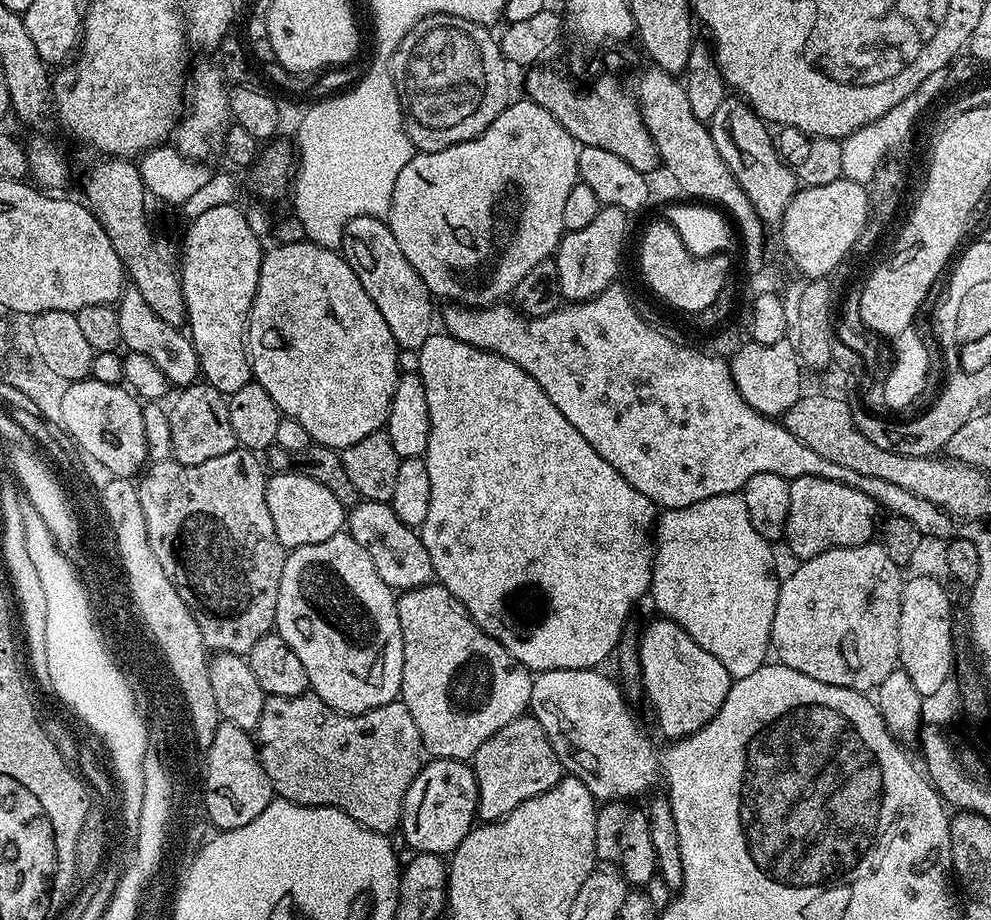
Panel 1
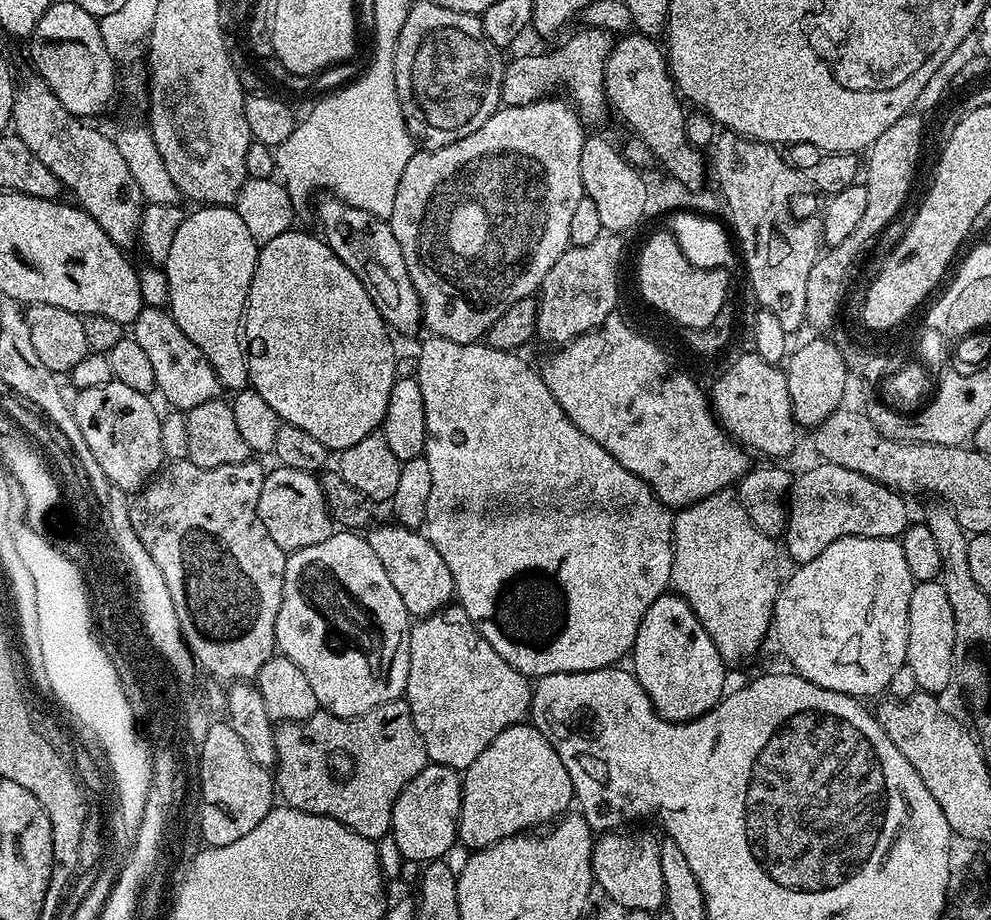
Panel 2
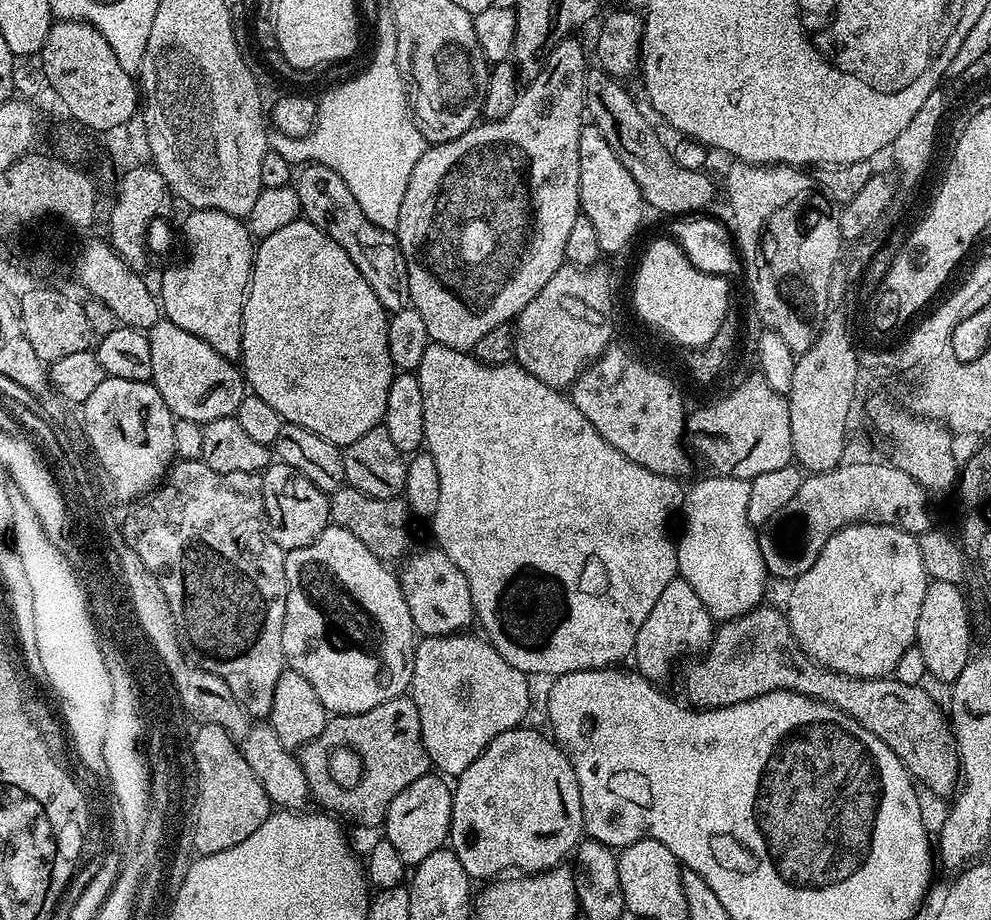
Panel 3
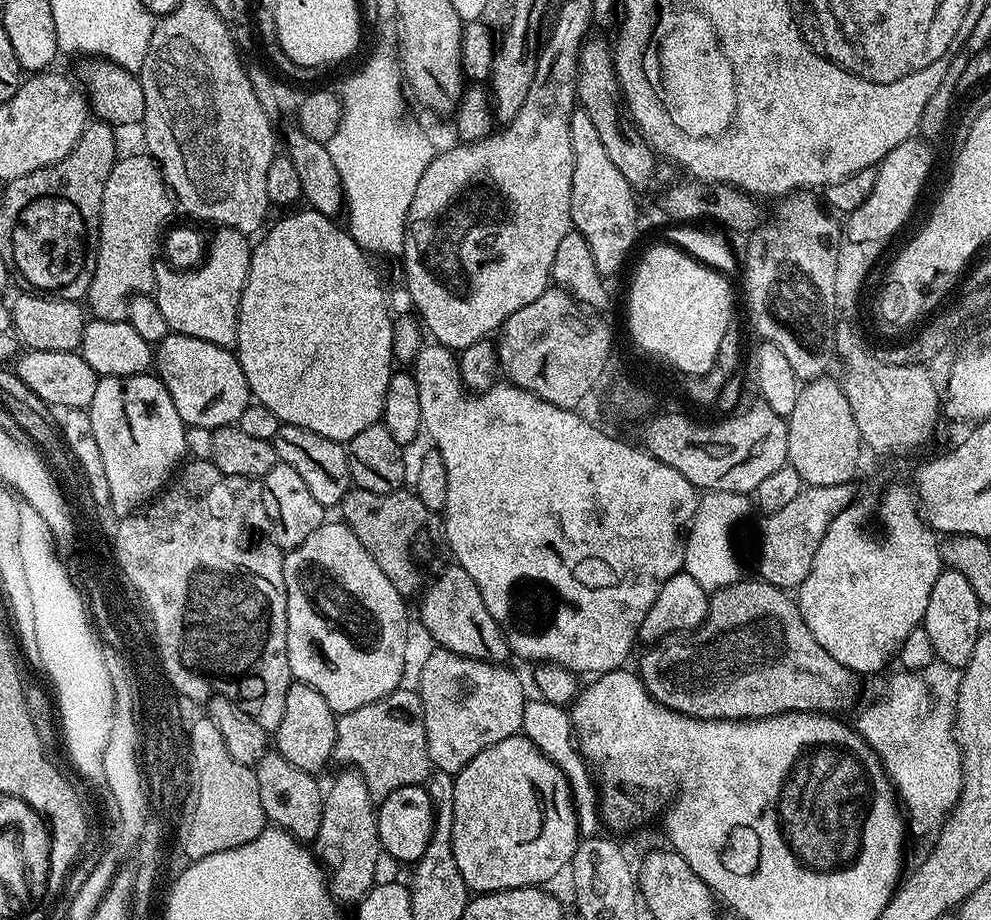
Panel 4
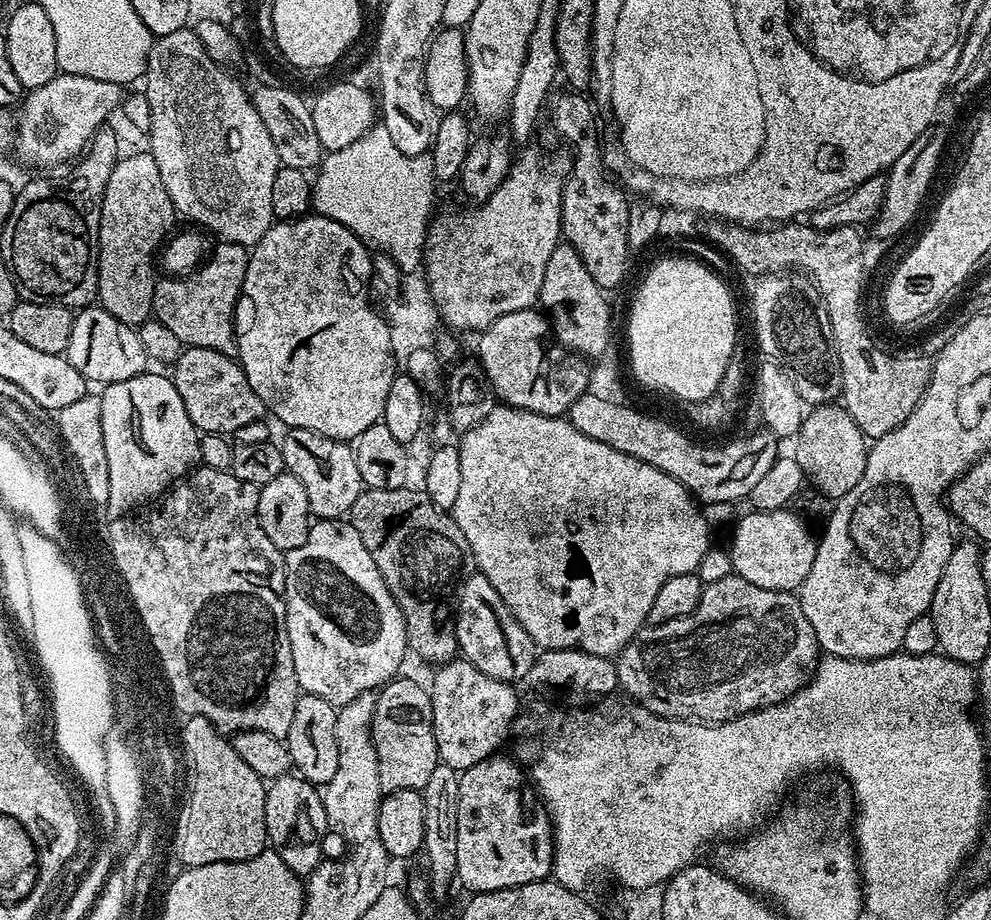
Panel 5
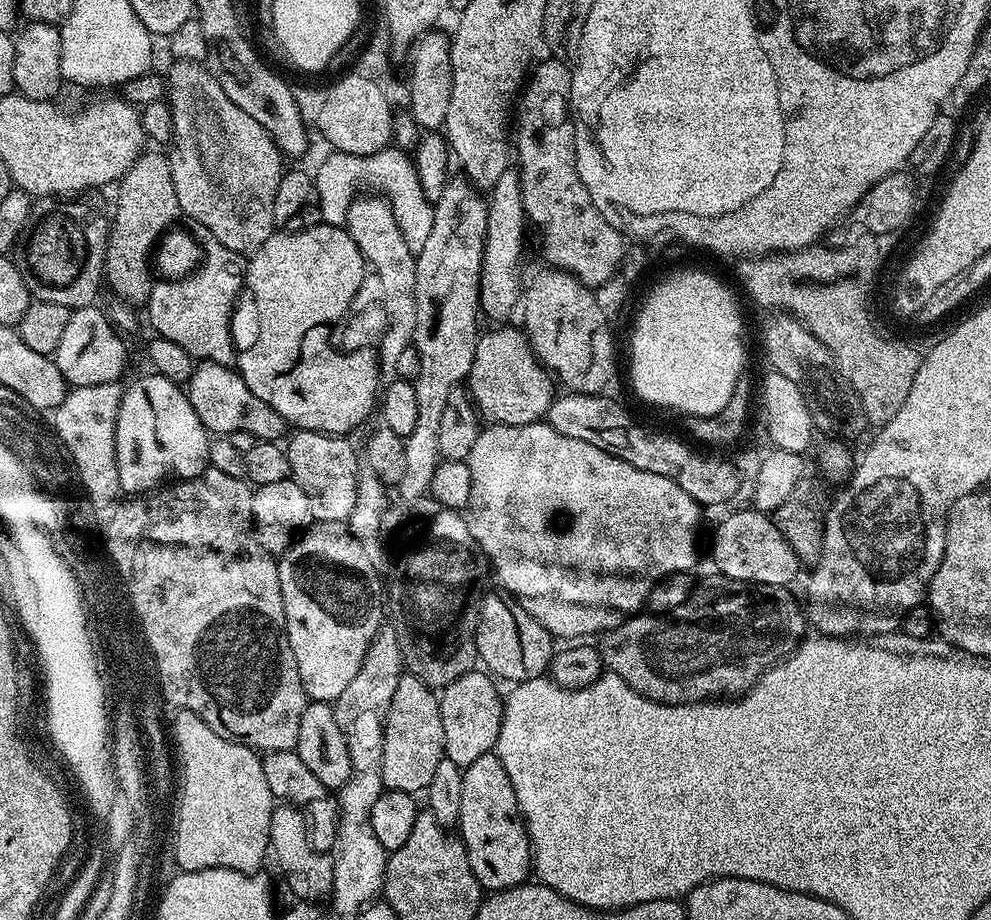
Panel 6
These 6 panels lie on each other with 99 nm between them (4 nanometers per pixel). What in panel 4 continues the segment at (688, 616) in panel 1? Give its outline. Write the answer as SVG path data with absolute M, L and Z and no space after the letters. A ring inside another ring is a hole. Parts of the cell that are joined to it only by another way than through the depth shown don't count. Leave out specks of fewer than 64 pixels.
M710 492L699 497L692 523L686 529L683 571L688 572L690 578L694 578L694 582L698 582L698 586L702 586L710 594L719 588L737 584L742 579L740 560L736 557L735 546L732 545L732 527L747 514L748 504L750 508L749 497L743 492Z

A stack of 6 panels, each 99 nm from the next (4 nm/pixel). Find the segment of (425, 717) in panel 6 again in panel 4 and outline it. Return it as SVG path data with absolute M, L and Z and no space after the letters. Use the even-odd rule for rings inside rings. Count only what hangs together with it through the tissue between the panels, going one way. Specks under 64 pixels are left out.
M401 686L386 698L378 698L378 702L343 713L336 722L332 760L359 772L376 802L402 786L423 785L433 766L428 758L426 718L419 691Z

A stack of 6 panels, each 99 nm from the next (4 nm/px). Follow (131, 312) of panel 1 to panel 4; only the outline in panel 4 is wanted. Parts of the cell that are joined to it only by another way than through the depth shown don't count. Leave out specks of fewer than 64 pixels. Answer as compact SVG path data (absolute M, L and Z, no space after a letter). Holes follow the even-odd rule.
M169 331L168 337L154 348L154 372L174 400L174 410L188 428L202 426L218 429L239 425L242 410L246 410L253 394L240 361L229 349Z

